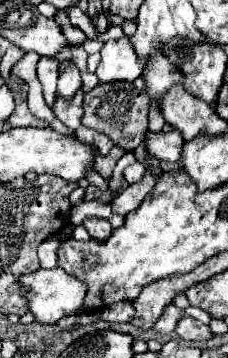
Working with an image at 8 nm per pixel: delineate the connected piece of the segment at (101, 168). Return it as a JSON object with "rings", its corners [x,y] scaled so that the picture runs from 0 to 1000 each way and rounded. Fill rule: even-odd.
{"rings":[[[496,411],[487,433],[478,439],[417,439],[417,472],[425,483],[452,494],[452,500],[487,500],[487,483],[496,483],[496,466],[504,466],[504,450],[544,433],[553,422],[522,416],[522,411]]]}

